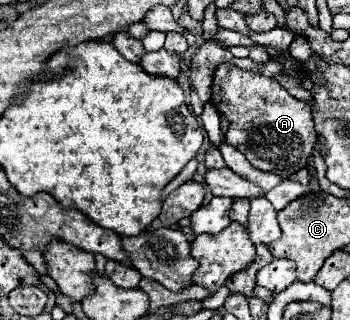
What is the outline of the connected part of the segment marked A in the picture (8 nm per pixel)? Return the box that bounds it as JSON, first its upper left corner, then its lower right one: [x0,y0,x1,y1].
[210,64,316,178]

